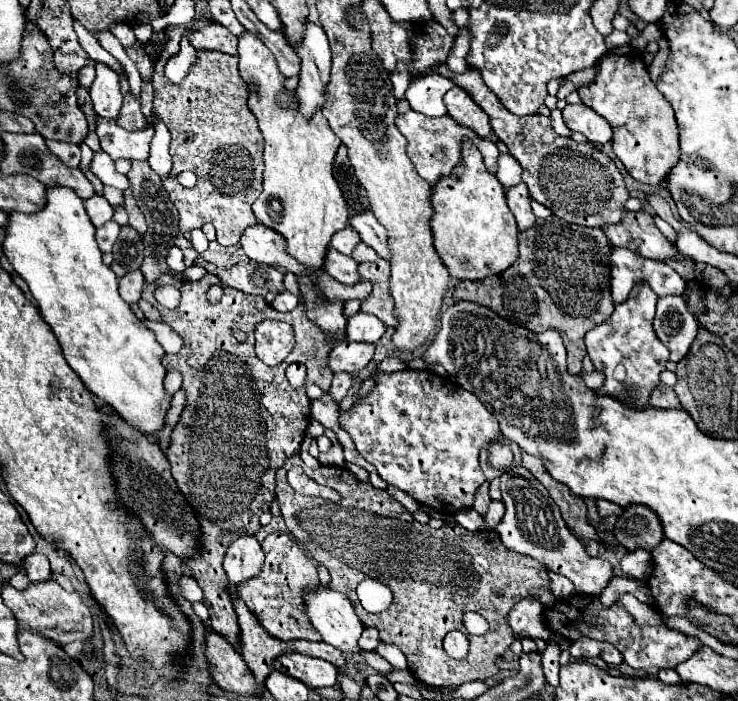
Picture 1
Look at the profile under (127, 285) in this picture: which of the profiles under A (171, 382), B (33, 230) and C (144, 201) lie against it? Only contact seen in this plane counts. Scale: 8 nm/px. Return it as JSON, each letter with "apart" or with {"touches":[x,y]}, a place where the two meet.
{"A":"apart","B":{"touches":[119,293]},"C":{"touches":[143,275]}}

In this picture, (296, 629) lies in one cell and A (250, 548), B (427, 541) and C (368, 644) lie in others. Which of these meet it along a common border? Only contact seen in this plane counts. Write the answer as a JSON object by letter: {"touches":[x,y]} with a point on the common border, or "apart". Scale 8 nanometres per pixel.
{"A":{"touches":[259,569]},"B":{"touches":[304,550]},"C":"apart"}

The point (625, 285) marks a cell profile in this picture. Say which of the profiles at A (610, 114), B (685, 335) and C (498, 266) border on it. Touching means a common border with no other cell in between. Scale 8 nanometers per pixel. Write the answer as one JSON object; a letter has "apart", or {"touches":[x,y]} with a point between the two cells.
{"A":"apart","B":{"touches":[670,294]},"C":"apart"}

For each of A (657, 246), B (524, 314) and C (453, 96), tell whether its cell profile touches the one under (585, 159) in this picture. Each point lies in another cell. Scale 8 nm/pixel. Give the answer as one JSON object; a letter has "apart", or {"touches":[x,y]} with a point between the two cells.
{"A":{"touches":[617,223]},"B":{"touches":[588,226]},"C":{"touches":[477,105]}}

